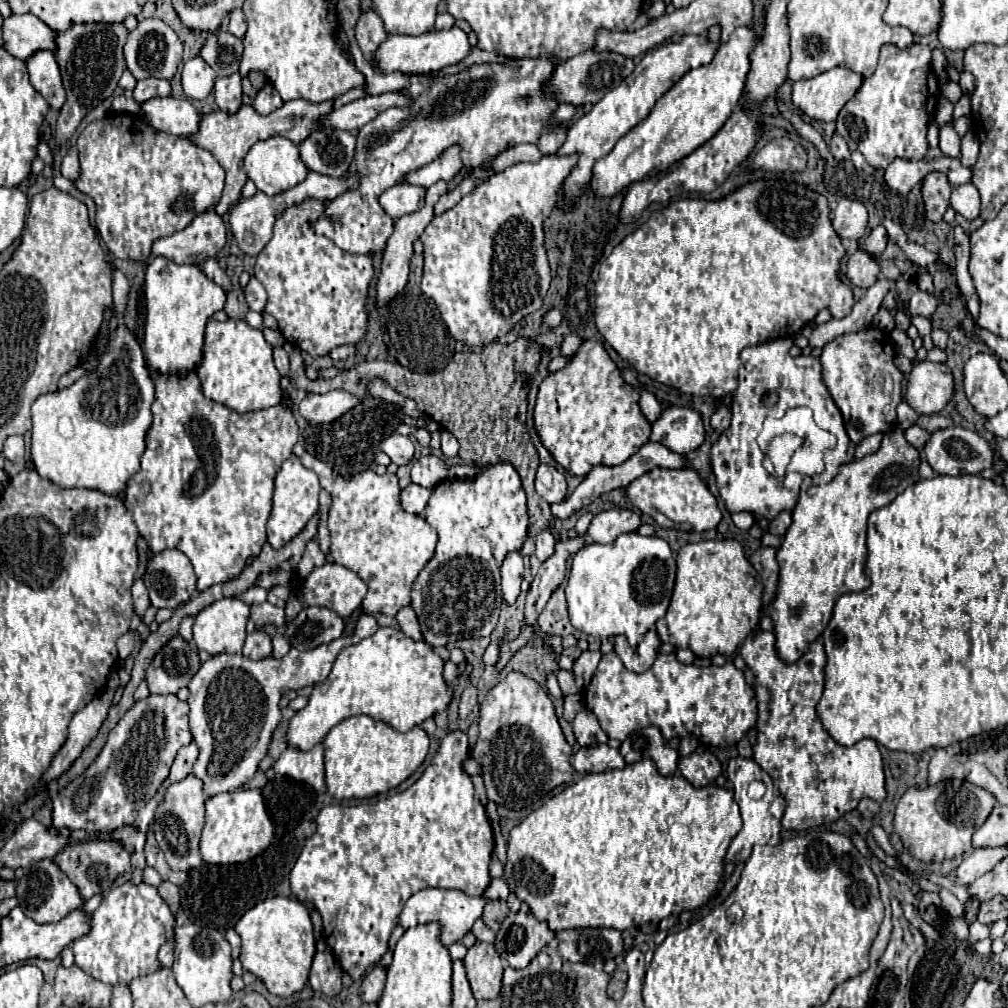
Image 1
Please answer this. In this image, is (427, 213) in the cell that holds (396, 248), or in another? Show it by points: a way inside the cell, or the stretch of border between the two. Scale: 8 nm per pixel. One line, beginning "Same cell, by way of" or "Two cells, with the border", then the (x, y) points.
Same cell, by way of (409, 229)

